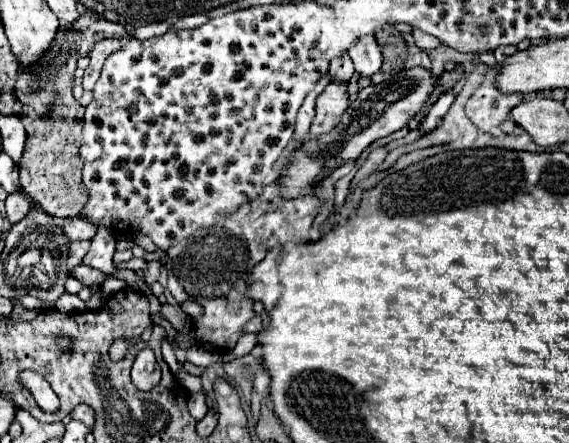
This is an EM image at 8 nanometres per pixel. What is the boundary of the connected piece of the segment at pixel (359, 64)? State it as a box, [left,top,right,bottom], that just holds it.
[349,36,383,76]

